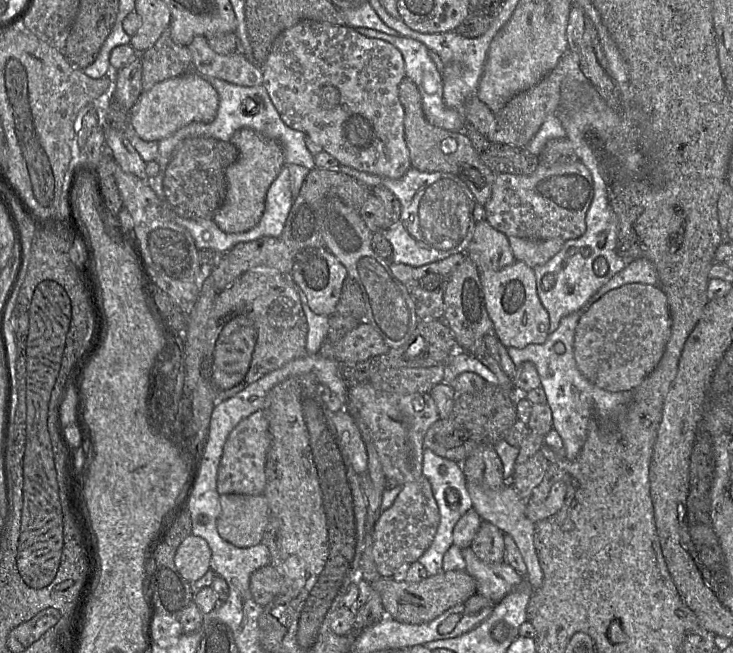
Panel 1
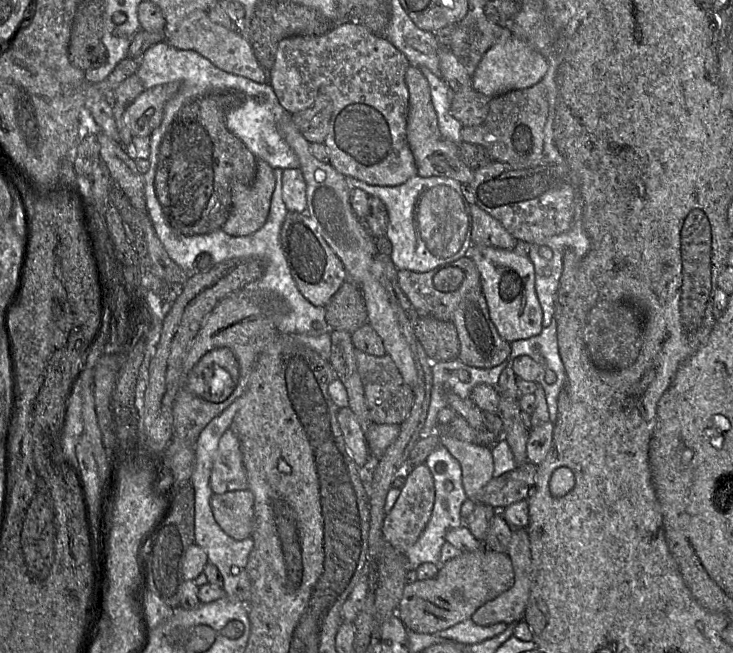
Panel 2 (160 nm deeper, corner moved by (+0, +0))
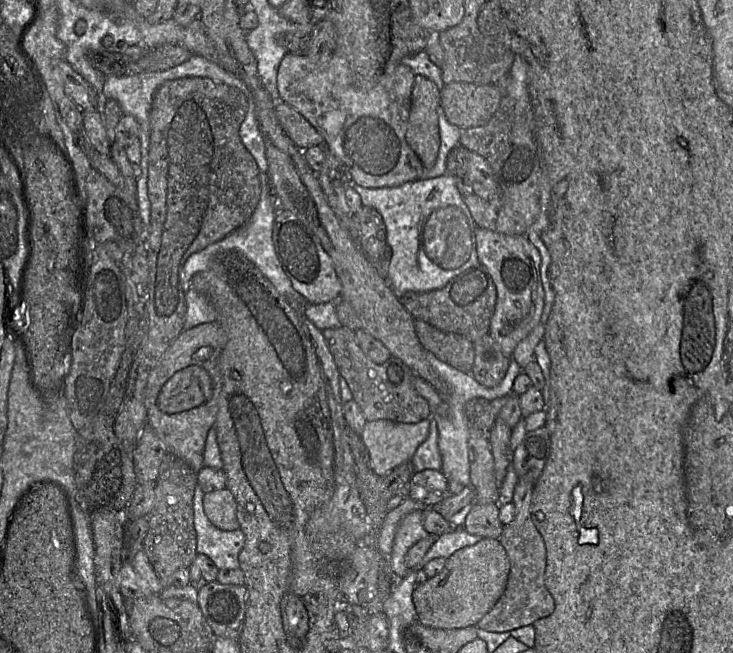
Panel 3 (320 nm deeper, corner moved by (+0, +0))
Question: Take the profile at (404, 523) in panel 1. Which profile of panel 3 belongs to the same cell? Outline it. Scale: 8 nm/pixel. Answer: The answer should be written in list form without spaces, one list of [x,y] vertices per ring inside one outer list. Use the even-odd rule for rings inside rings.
[[[425,469],[412,475],[408,498],[433,506],[450,496],[448,482],[442,471]]]

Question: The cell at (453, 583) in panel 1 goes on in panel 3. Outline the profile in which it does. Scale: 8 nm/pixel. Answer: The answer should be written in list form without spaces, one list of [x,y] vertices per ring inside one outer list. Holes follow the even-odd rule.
[[[483,538],[452,554],[443,570],[416,585],[412,600],[417,620],[434,629],[461,629],[476,626],[504,593],[510,574],[510,561],[499,538]]]

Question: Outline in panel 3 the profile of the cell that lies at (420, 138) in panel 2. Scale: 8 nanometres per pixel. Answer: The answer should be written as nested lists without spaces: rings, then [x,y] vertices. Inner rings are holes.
[[[415,75],[405,139],[427,169],[435,164],[440,146],[437,116],[440,103],[436,84],[425,76]]]

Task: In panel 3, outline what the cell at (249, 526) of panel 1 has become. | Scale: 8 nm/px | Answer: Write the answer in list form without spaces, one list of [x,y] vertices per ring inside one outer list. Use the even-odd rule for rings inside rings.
[[[226,487],[205,493],[204,511],[213,525],[224,531],[240,529],[237,518],[237,502]]]

